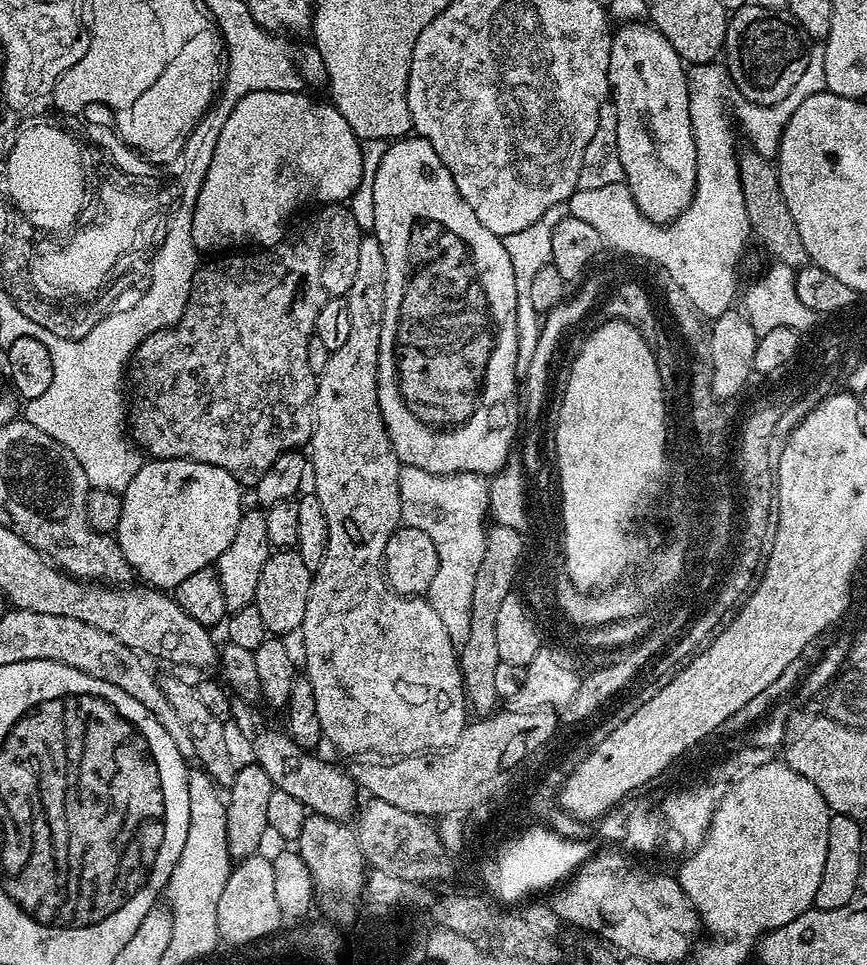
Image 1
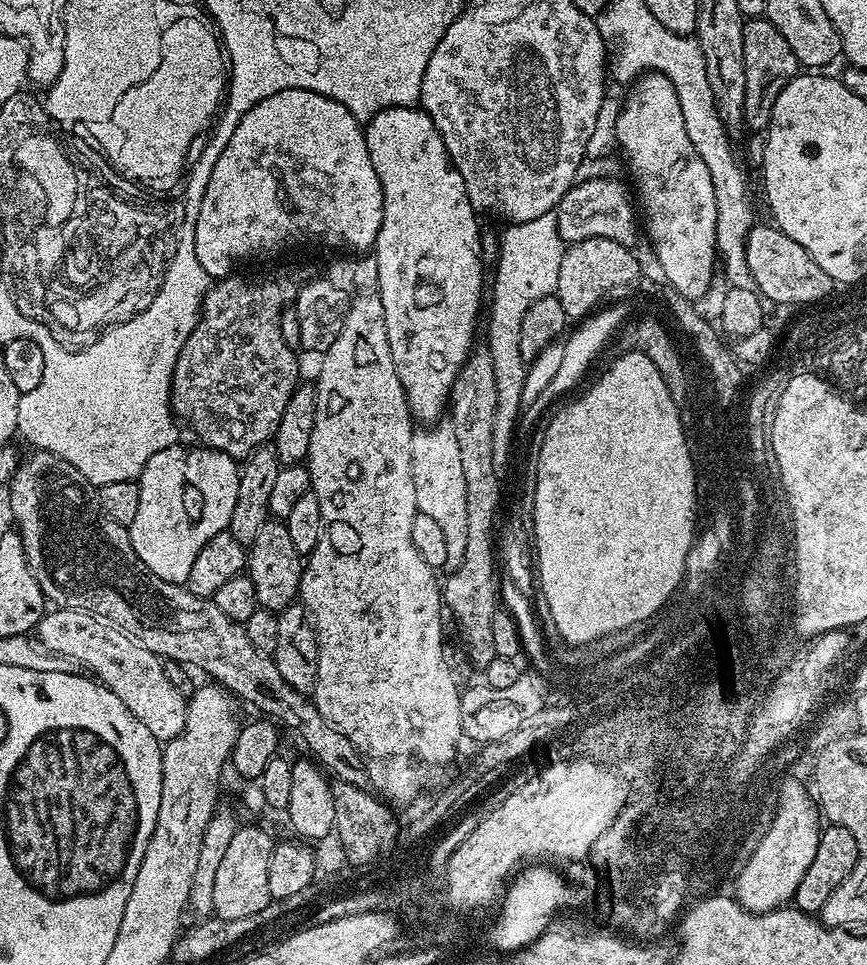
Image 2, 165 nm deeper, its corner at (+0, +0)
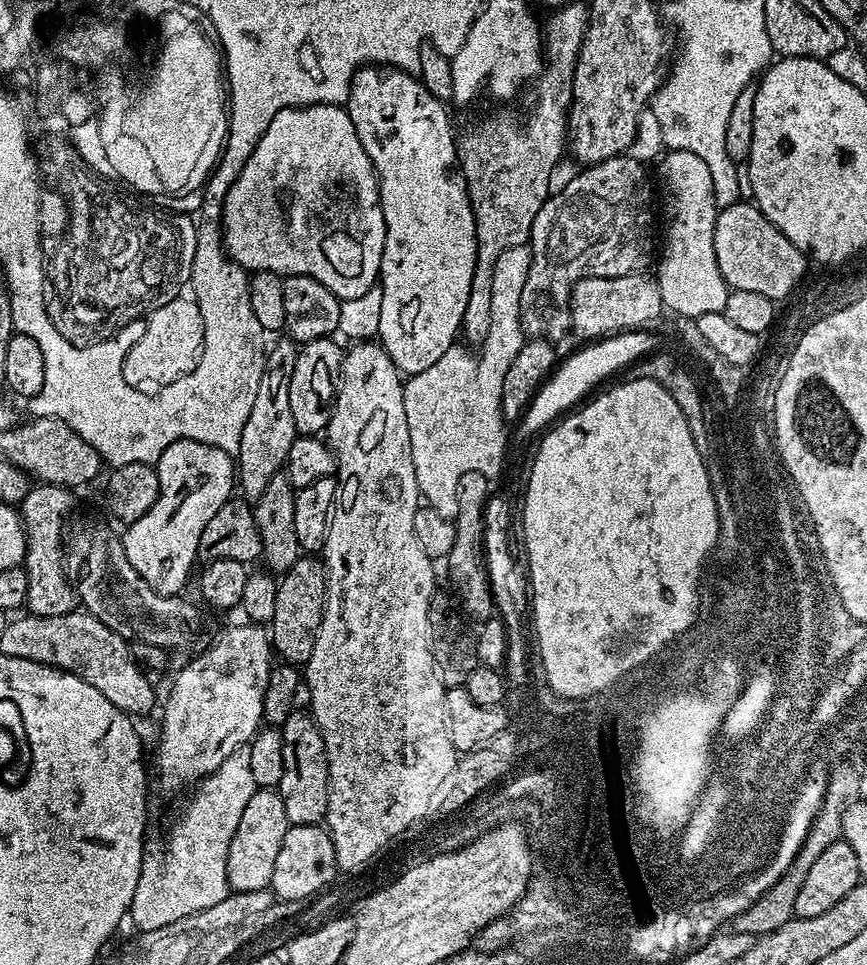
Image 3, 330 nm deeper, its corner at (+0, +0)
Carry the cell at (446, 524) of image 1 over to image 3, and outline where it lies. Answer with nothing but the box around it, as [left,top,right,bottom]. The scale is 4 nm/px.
[404,244,532,521]

